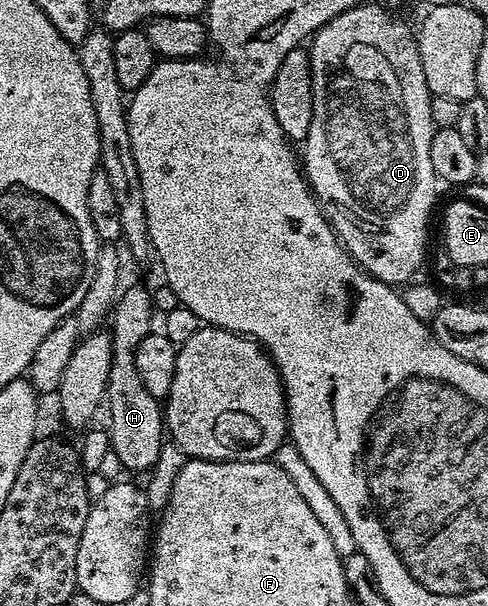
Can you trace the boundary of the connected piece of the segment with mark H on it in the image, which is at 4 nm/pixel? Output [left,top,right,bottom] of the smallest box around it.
[107,287,163,471]

